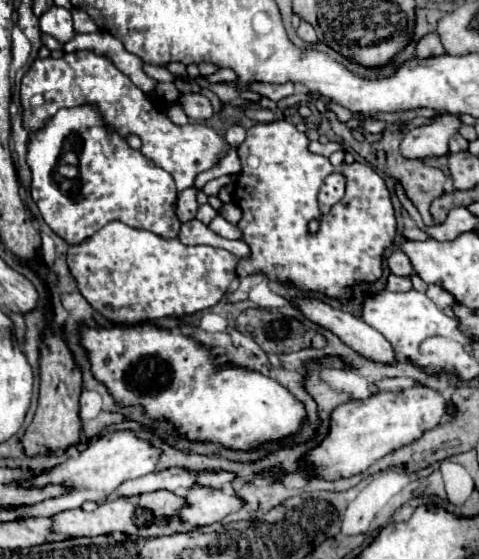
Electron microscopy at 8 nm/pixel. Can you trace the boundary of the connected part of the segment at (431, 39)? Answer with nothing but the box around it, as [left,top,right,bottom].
[416,33,446,59]

